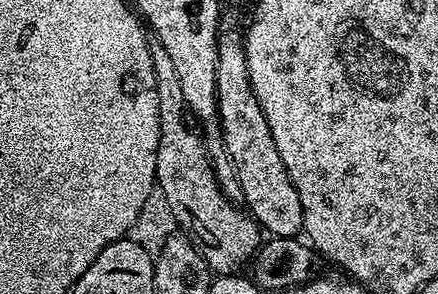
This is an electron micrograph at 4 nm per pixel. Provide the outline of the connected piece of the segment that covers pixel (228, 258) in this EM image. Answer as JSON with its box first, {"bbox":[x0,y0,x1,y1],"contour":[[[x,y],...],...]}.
{"bbox":[149,37,263,275],"contour":[[[154,37],[149,39],[149,52],[151,65],[155,65],[155,93],[159,97],[161,114],[156,186],[164,198],[168,214],[173,214],[174,221],[181,226],[178,228],[193,240],[210,272],[217,275],[244,272],[263,242],[263,232],[248,210],[242,209],[220,191],[202,136],[185,124],[186,105],[170,54]]]}

